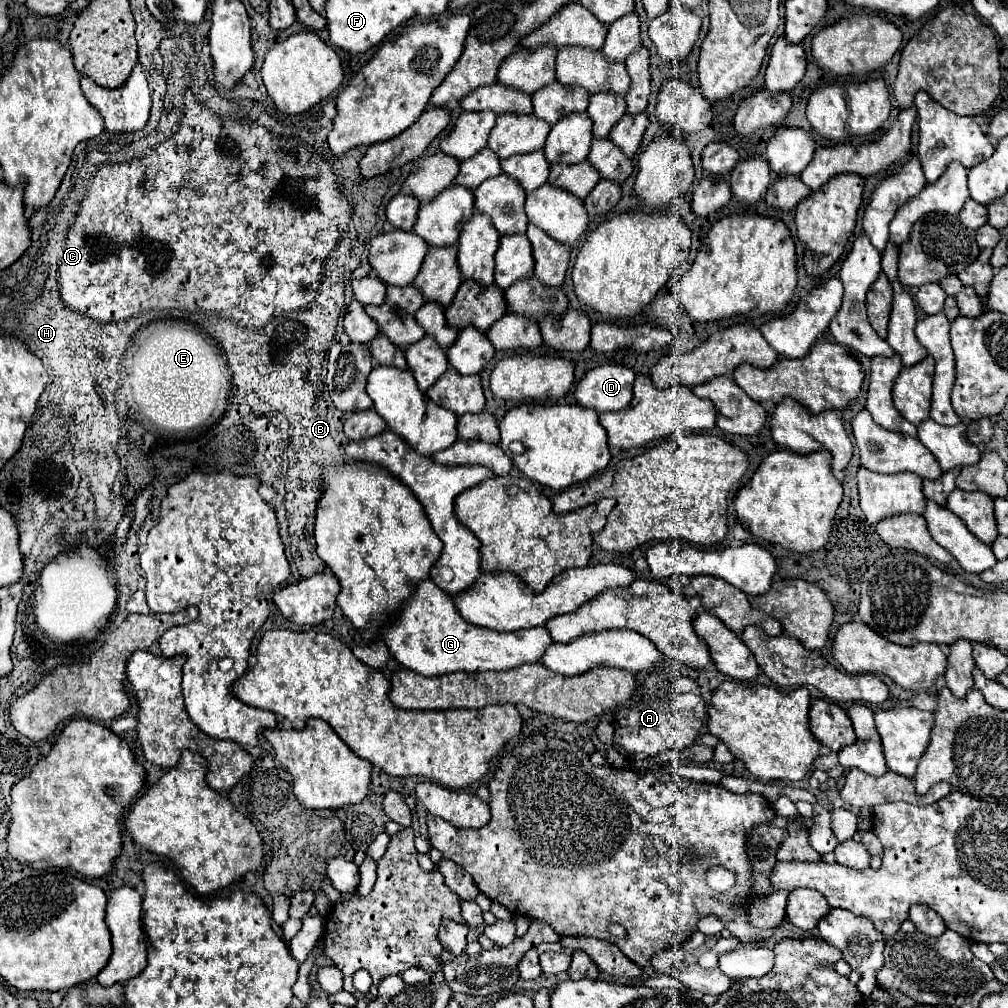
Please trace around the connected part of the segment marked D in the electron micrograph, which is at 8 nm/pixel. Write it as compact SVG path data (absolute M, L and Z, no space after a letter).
M603 364L589 370L575 388L575 398L581 406L601 412L625 408L633 398L635 372L619 364Z

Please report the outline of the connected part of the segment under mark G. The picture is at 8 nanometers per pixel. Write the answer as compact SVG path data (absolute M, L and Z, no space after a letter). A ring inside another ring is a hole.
M429 578L417 584L415 592L407 604L403 604L401 612L393 614L393 618L389 618L389 624L381 628L379 638L405 668L423 676L441 676L459 670L511 670L521 664L539 662L547 646L553 644L543 626L515 632L495 632L491 628L481 628L465 622L455 610L451 596Z

